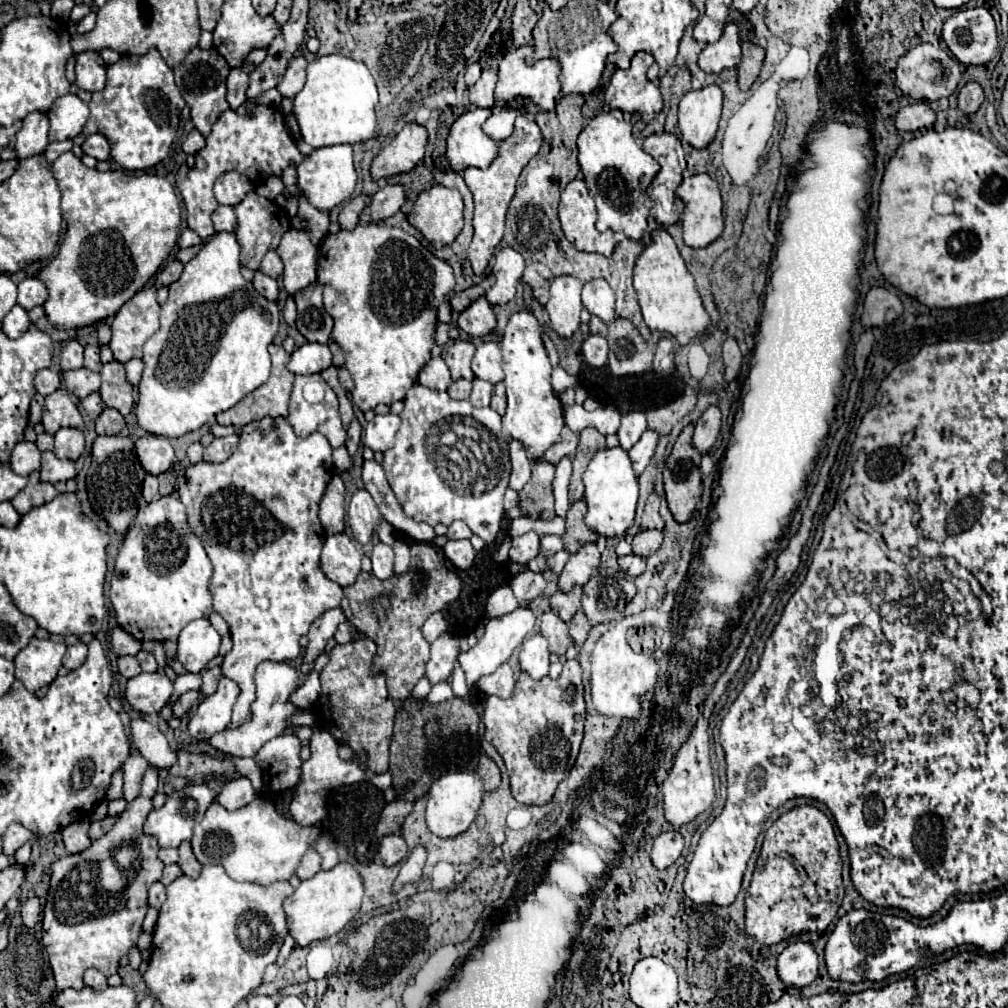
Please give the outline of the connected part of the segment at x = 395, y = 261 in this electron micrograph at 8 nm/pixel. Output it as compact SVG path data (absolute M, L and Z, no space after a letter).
M358 224L352 232L340 230L326 234L318 246L318 284L324 286L324 306L334 318L332 342L336 342L346 358L346 368L354 380L352 402L362 410L378 404L404 400L406 392L418 382L418 372L430 360L434 346L436 314L444 298L454 290L454 270L448 262L428 252L414 236L386 224Z

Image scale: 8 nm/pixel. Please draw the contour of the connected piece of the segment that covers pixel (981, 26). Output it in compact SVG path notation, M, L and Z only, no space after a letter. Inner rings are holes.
M986 8L960 10L944 22L942 40L950 52L968 66L988 64L998 50L998 34Z

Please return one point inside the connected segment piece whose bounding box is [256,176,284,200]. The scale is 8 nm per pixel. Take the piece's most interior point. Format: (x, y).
(274, 186)

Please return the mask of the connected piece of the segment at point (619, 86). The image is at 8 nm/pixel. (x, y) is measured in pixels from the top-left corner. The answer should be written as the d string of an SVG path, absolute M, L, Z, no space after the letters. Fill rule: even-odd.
M646 52L634 54L630 68L616 70L604 92L604 100L610 108L646 116L646 120L638 120L640 128L652 122L654 116L662 110L660 90L646 78L646 70L652 62L654 58Z

